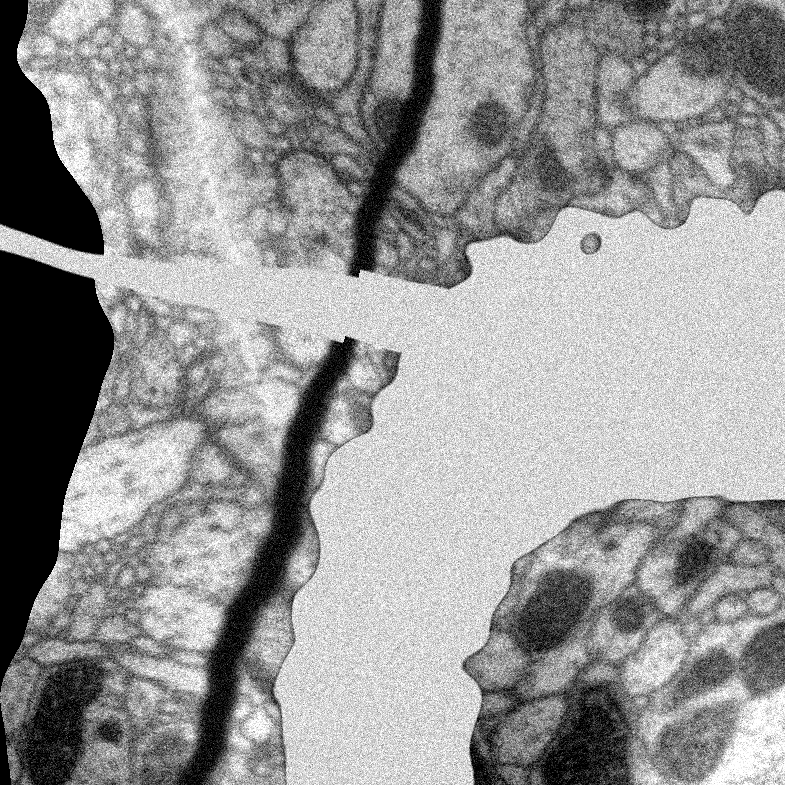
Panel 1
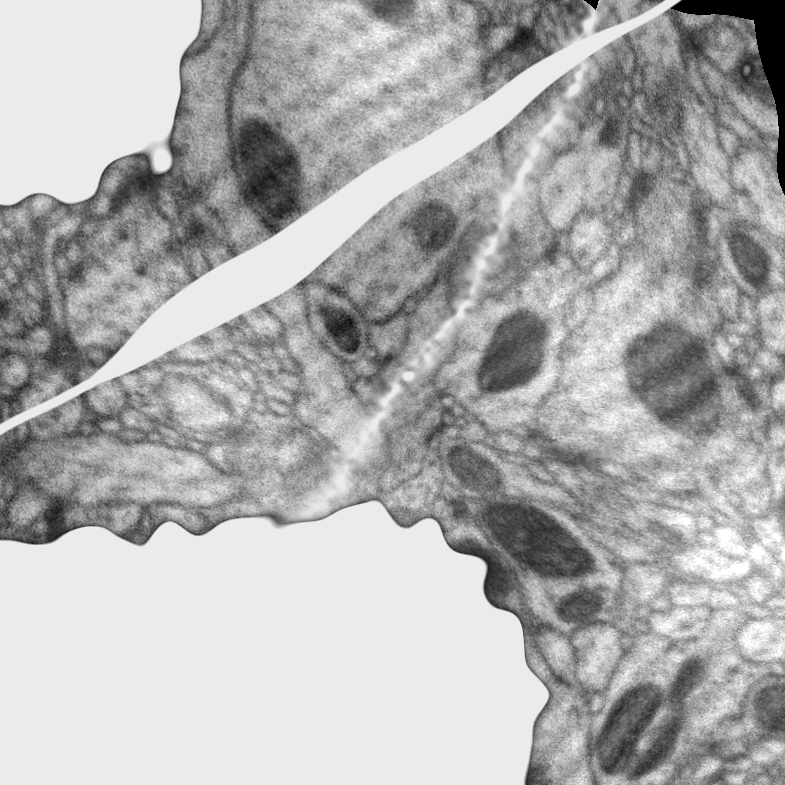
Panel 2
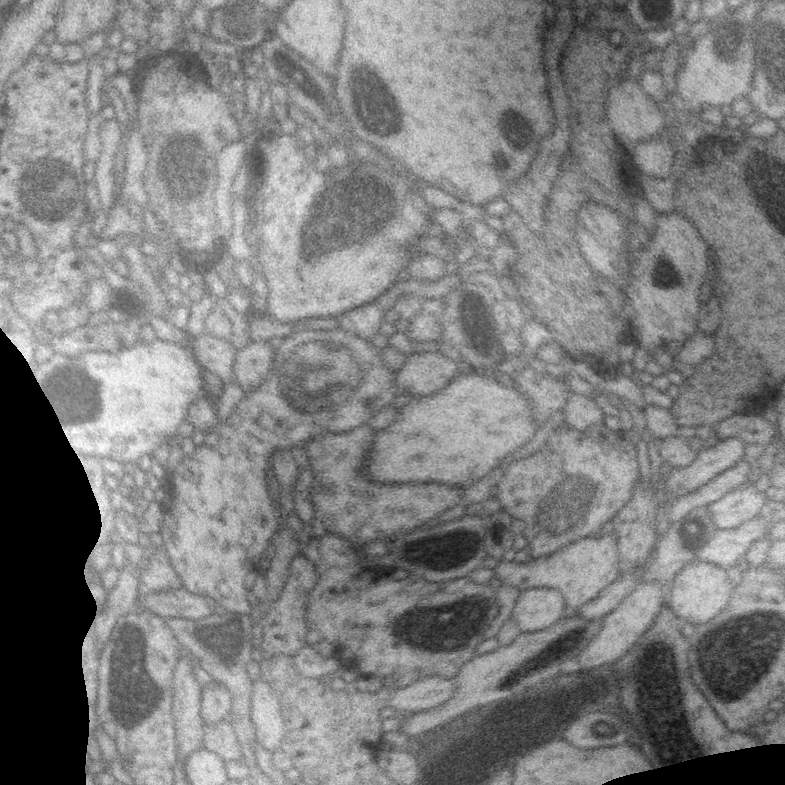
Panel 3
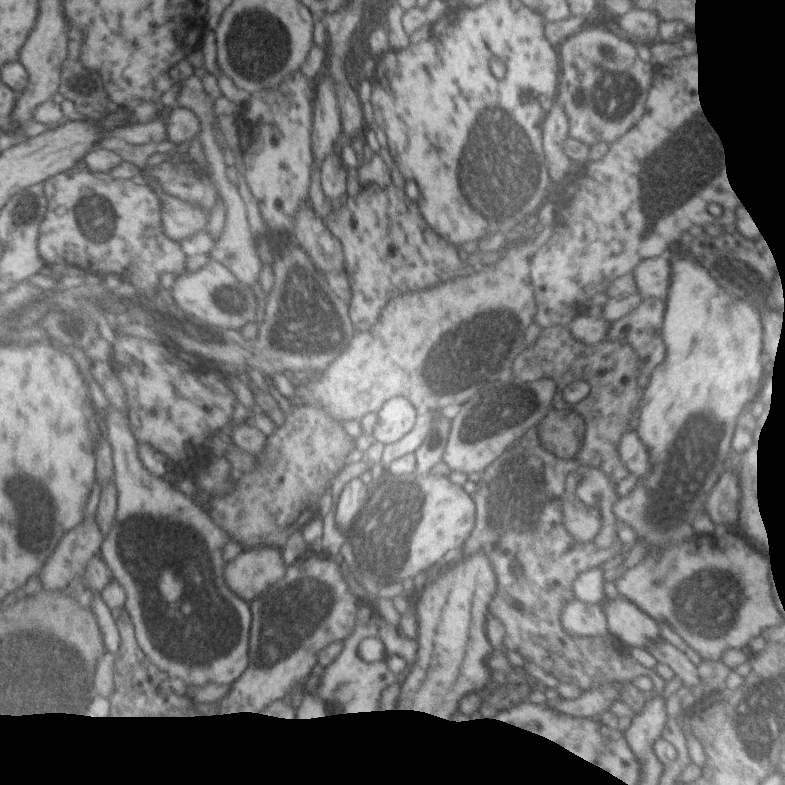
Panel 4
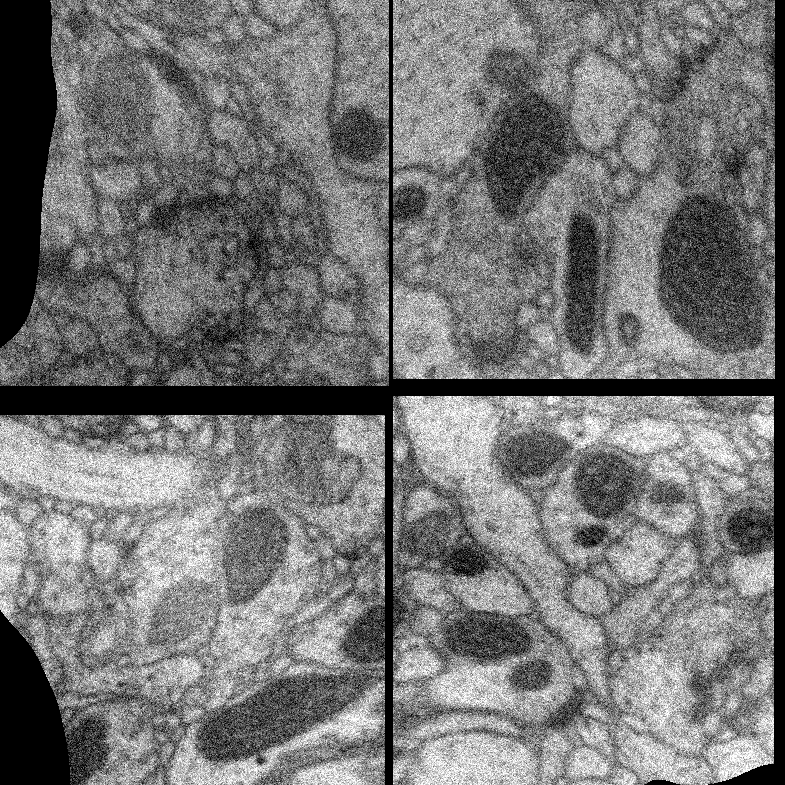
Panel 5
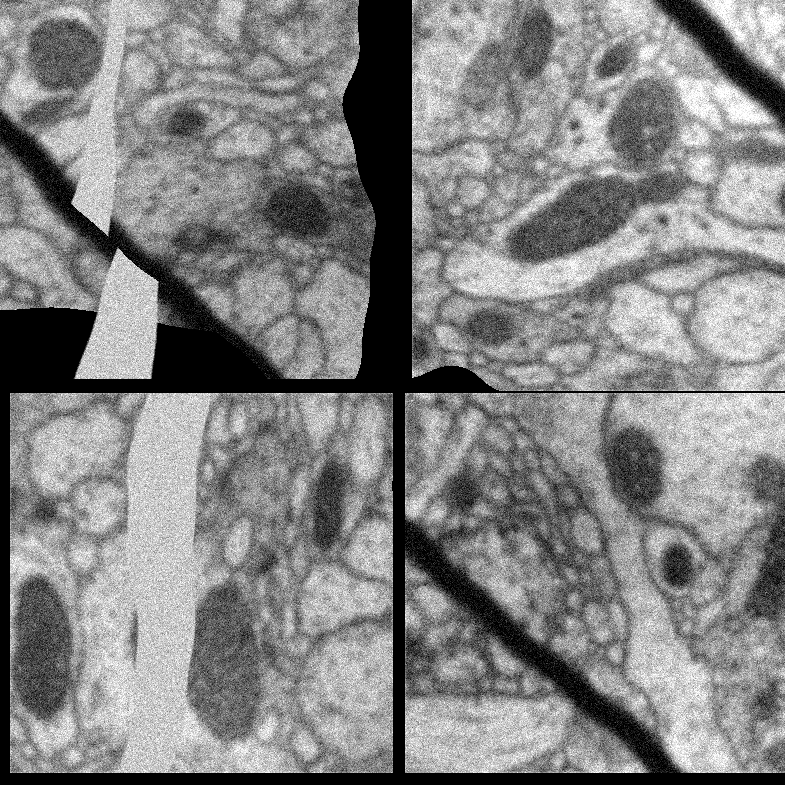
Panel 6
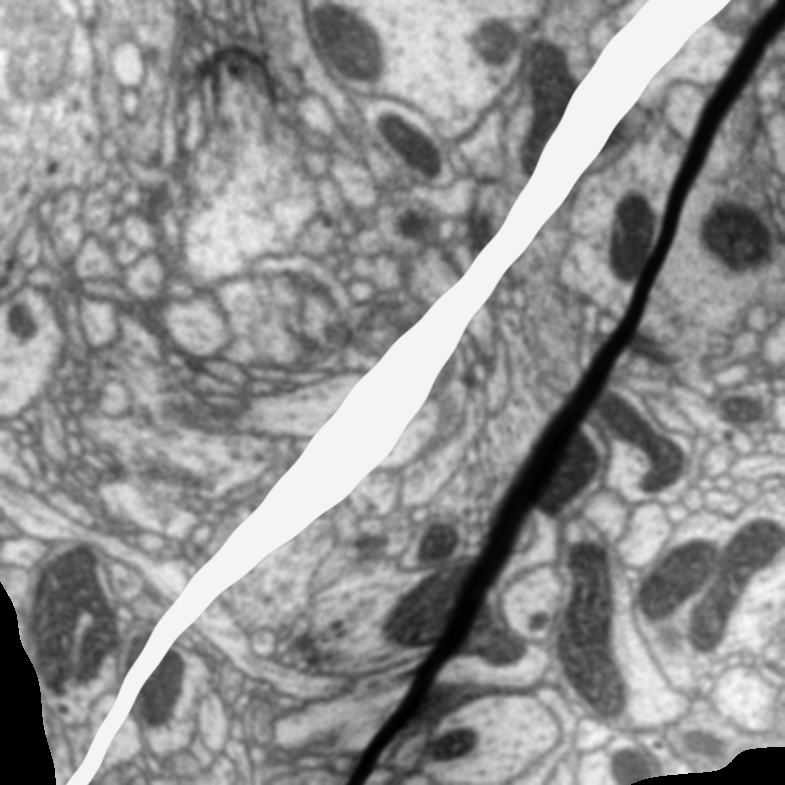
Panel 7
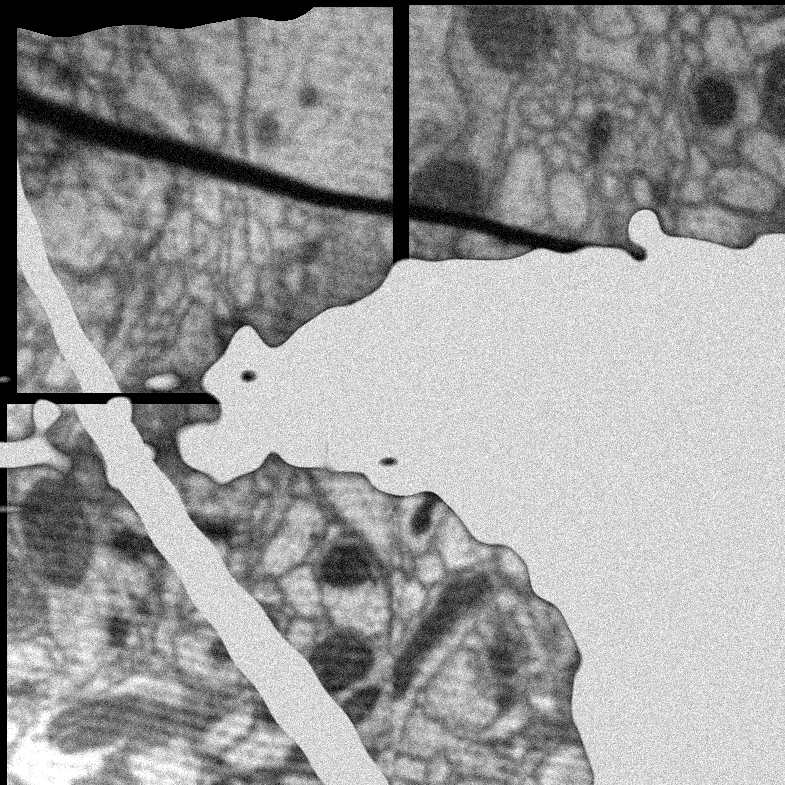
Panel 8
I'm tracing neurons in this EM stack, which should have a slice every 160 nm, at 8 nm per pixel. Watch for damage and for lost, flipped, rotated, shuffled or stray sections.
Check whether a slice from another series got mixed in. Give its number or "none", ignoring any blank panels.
4

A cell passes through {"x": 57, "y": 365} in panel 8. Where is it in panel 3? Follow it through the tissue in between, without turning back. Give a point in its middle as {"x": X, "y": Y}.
{"x": 252, "y": 367}

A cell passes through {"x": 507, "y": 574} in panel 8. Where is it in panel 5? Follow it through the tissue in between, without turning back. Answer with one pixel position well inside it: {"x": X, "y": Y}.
{"x": 754, "y": 576}

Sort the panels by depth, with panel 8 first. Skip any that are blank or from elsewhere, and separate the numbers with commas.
8, 5, 6, 2, 7, 1, 3

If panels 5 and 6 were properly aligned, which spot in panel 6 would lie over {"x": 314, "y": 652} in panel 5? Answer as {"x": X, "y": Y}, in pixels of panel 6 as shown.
{"x": 594, "y": 140}

